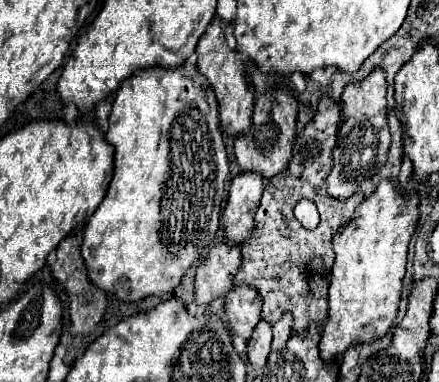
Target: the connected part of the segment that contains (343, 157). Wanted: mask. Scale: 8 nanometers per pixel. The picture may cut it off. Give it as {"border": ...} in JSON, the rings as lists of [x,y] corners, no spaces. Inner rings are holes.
{"border":[[[381,67],[373,69],[363,81],[349,83],[341,95],[343,103],[343,123],[337,133],[337,145],[333,151],[333,171],[327,179],[327,191],[335,199],[347,199],[357,189],[361,179],[375,175],[389,151],[389,125],[387,125],[387,81]]]}

